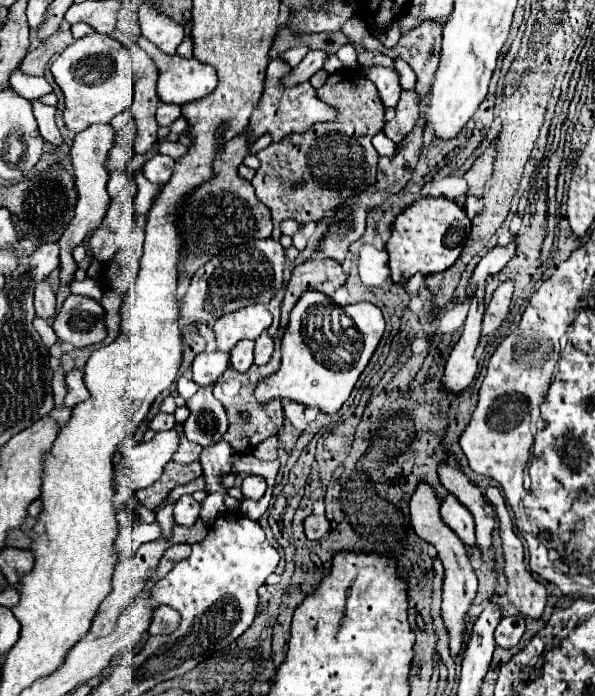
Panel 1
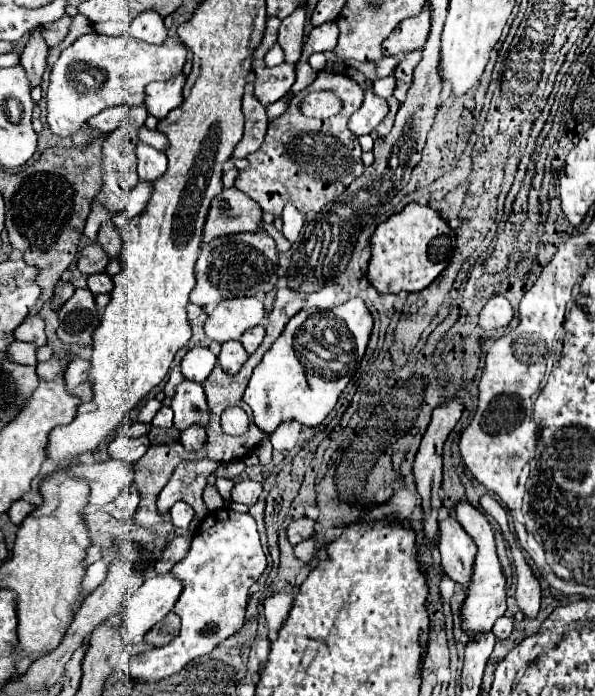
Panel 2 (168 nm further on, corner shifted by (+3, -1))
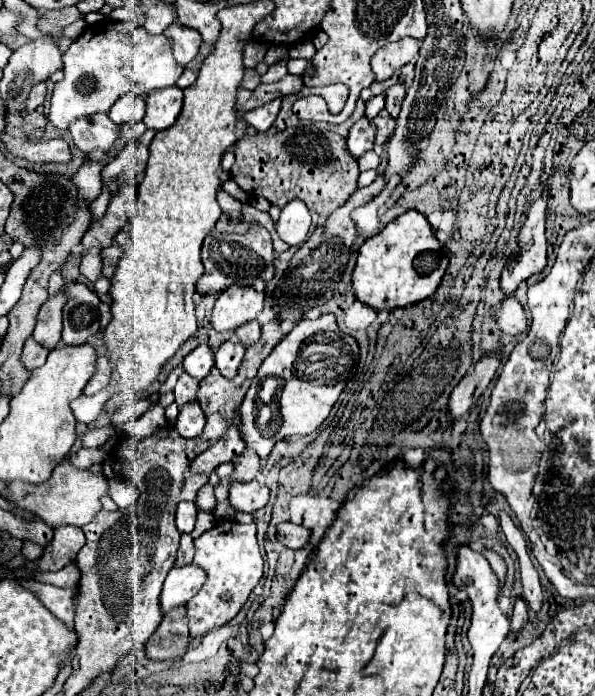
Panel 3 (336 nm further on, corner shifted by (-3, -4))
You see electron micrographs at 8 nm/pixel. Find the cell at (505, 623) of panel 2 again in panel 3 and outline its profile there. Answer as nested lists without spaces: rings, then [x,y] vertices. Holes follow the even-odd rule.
[[[515,598],[515,608],[513,608],[511,618],[509,618],[509,622],[511,622],[511,630],[513,630],[513,632],[519,632],[519,630],[527,624],[527,620],[529,620],[527,604],[523,602],[523,598]]]

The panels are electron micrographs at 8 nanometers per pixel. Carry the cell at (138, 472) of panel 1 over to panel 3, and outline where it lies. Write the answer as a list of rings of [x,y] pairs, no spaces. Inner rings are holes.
[[[69,460],[61,462],[49,480],[31,486],[21,484],[19,480],[11,484],[7,498],[13,500],[19,508],[29,510],[37,514],[43,522],[57,528],[63,524],[83,526],[95,518],[95,514],[101,510],[101,498],[109,494],[109,480],[103,474],[93,474],[89,468],[77,468]]]

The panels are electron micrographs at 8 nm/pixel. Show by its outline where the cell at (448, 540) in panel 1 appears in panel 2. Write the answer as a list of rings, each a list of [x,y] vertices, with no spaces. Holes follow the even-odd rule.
[[[451,399],[451,401],[445,401],[441,405],[437,405],[433,409],[433,415],[431,415],[431,423],[423,435],[423,441],[421,441],[421,447],[417,451],[417,457],[415,457],[415,463],[413,463],[413,473],[415,473],[415,479],[417,479],[417,491],[419,495],[423,497],[423,529],[425,529],[425,535],[435,541],[437,539],[437,511],[441,507],[441,499],[437,495],[439,487],[441,487],[441,451],[443,451],[443,443],[445,439],[449,437],[449,433],[453,431],[455,423],[461,419],[461,413],[463,413],[465,405],[461,399]]]

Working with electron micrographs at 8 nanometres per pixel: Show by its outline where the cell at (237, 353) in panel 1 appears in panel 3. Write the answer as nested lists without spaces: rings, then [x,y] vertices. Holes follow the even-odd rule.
[[[227,340],[219,346],[217,354],[215,354],[215,366],[217,370],[225,376],[225,378],[235,378],[237,376],[237,370],[243,362],[243,356],[245,356],[245,348],[243,344],[239,342],[233,342],[233,340]]]

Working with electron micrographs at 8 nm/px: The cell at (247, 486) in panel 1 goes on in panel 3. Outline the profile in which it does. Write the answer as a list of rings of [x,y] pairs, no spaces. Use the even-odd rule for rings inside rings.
[[[257,480],[251,482],[231,482],[229,490],[229,502],[235,510],[241,512],[257,512],[261,510],[269,500],[269,488],[261,486]]]

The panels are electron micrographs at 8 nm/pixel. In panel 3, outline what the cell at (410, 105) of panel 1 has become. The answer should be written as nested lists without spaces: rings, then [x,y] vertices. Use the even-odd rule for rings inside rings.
[[[383,108],[379,112],[379,116],[375,116],[373,124],[377,126],[377,136],[375,136],[375,146],[383,146],[387,142],[387,138],[391,136],[391,132],[395,130],[395,120],[389,116],[389,112]]]

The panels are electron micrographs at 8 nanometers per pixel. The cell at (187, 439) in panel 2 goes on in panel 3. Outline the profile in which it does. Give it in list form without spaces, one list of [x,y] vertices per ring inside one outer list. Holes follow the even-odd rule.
[[[197,402],[189,404],[189,408],[181,408],[179,410],[175,428],[177,428],[177,432],[183,438],[195,438],[195,436],[199,436],[203,432],[203,428],[205,428],[205,416],[203,416],[203,410],[199,408]]]

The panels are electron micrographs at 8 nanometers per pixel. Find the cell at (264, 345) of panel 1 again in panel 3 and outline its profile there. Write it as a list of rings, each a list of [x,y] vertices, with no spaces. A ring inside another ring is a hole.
[[[259,322],[245,324],[243,328],[237,328],[235,334],[243,346],[251,346],[251,344],[259,342],[259,338],[261,338],[261,324]]]

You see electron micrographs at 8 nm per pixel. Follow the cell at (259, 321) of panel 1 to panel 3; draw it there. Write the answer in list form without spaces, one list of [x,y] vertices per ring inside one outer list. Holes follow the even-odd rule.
[[[255,286],[227,288],[215,302],[211,324],[217,332],[235,330],[247,322],[257,320],[263,310],[265,292]]]

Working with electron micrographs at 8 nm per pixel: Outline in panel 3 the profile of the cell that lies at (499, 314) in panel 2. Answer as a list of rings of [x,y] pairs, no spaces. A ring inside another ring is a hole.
[[[503,300],[497,316],[497,326],[503,334],[509,334],[509,336],[519,336],[519,330],[527,330],[527,316],[523,312],[523,306],[515,300],[515,308],[511,306],[511,300]]]

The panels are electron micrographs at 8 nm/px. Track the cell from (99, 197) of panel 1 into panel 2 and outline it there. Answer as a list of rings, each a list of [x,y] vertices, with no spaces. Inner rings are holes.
[[[115,105],[113,109],[105,109],[97,117],[89,119],[89,125],[99,131],[113,131],[121,123],[121,117],[125,117],[125,113],[129,113],[127,105],[123,105],[123,107]]]

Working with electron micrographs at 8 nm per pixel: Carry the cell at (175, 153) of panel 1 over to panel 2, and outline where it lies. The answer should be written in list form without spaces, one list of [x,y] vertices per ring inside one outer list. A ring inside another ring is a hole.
[[[141,127],[139,129],[139,141],[143,141],[143,143],[147,143],[147,145],[151,145],[151,147],[155,147],[155,149],[159,149],[159,151],[165,151],[167,147],[167,139],[163,137],[163,133],[159,133],[159,131],[149,131],[147,127]]]

